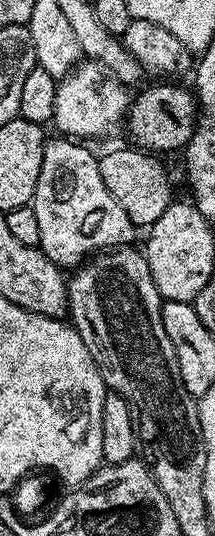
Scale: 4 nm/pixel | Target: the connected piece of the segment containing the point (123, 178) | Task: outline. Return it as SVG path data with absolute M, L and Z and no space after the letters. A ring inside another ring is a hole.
M130 147L118 148L98 159L101 181L108 187L108 192L116 198L121 208L136 228L149 228L160 215L164 214L174 196L168 182L168 174L157 157L145 151Z

